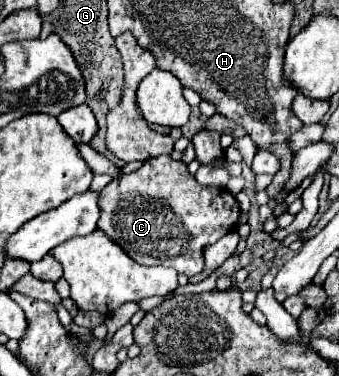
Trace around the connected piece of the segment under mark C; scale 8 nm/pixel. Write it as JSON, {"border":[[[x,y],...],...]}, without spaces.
{"border":[[[159,155],[147,159],[141,169],[123,175],[121,179],[113,179],[101,195],[101,217],[97,227],[101,227],[115,243],[119,243],[131,259],[141,265],[165,265],[173,267],[177,273],[185,273],[187,277],[201,273],[203,269],[203,253],[205,247],[219,241],[225,233],[237,227],[239,223],[239,203],[227,189],[203,187],[195,181],[195,177],[187,171],[187,165],[181,161],[173,161],[169,155]]]}

